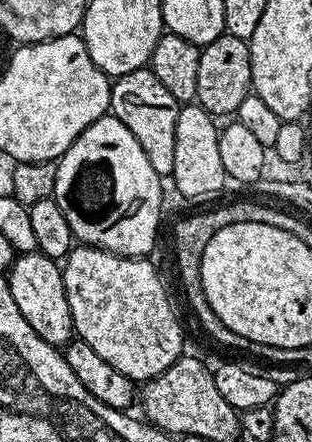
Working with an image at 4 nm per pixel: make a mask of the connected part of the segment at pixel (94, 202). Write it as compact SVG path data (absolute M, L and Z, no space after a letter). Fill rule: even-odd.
M109 114L102 116L88 130L72 142L72 146L57 161L56 186L54 199L64 210L64 218L68 218L68 226L72 226L72 234L79 245L88 248L102 248L105 252L115 252L118 256L136 256L146 258L151 255L154 243L158 240L158 223L162 220L162 184L163 177L152 170L144 150L140 150L140 142L132 138L132 130L124 126L124 122Z

